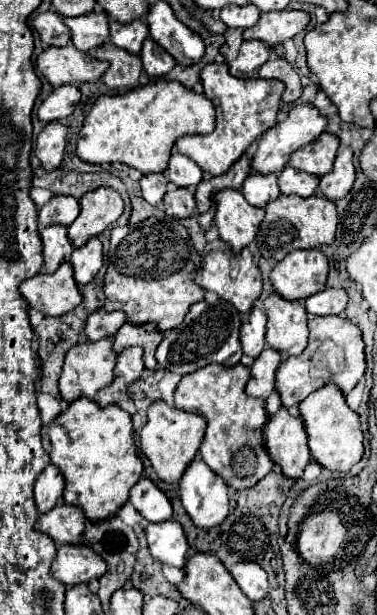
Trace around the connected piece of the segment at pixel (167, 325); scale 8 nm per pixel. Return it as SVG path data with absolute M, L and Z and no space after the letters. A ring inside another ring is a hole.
M149 217L149 219L145 219L145 221L137 223L137 225L125 225L125 227L117 227L117 229L111 231L111 249L109 249L109 255L107 255L107 257L109 257L109 267L107 267L107 275L105 275L105 305L103 305L103 307L105 307L107 311L115 311L115 309L119 309L119 311L123 311L123 313L127 315L127 323L115 333L115 351L119 353L119 351L123 351L123 349L127 349L127 347L133 347L133 345L143 347L143 349L145 349L145 367L147 367L147 369L155 369L155 365L157 365L157 361L155 361L155 349L159 347L159 343L161 343L163 337L165 337L161 331L169 331L169 329L173 329L173 327L179 327L179 325L183 323L183 319L185 319L189 307L191 307L193 303L201 301L203 295L205 295L205 289L199 287L199 285L191 279L191 273L193 273L193 269L197 267L197 265L195 265L195 259L193 259L193 253L197 253L197 251L195 251L195 247L189 245L189 239L191 239L191 237L189 237L187 229L185 229L177 219L171 219L171 217L165 217L165 219ZM185 245L189 245L187 251L191 249L191 253L189 253L187 257L183 257L183 253L181 253L181 249L183 249Z

